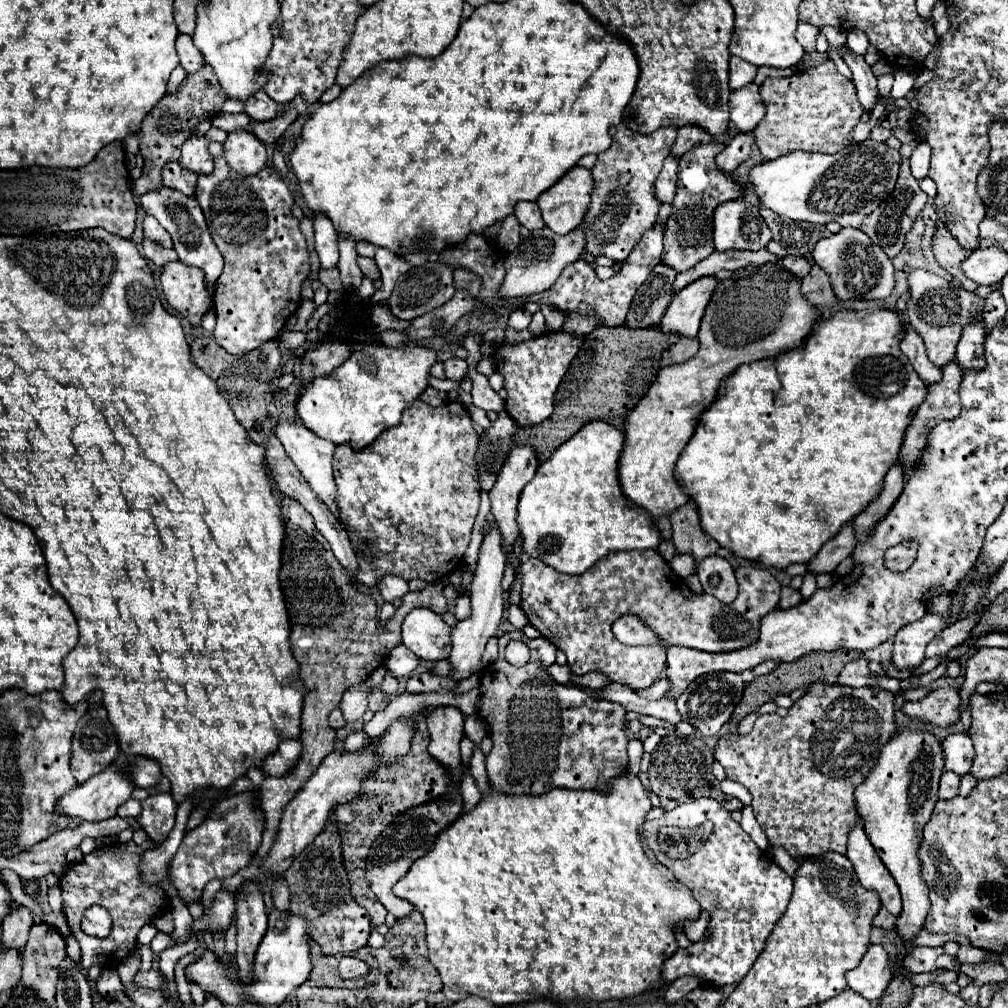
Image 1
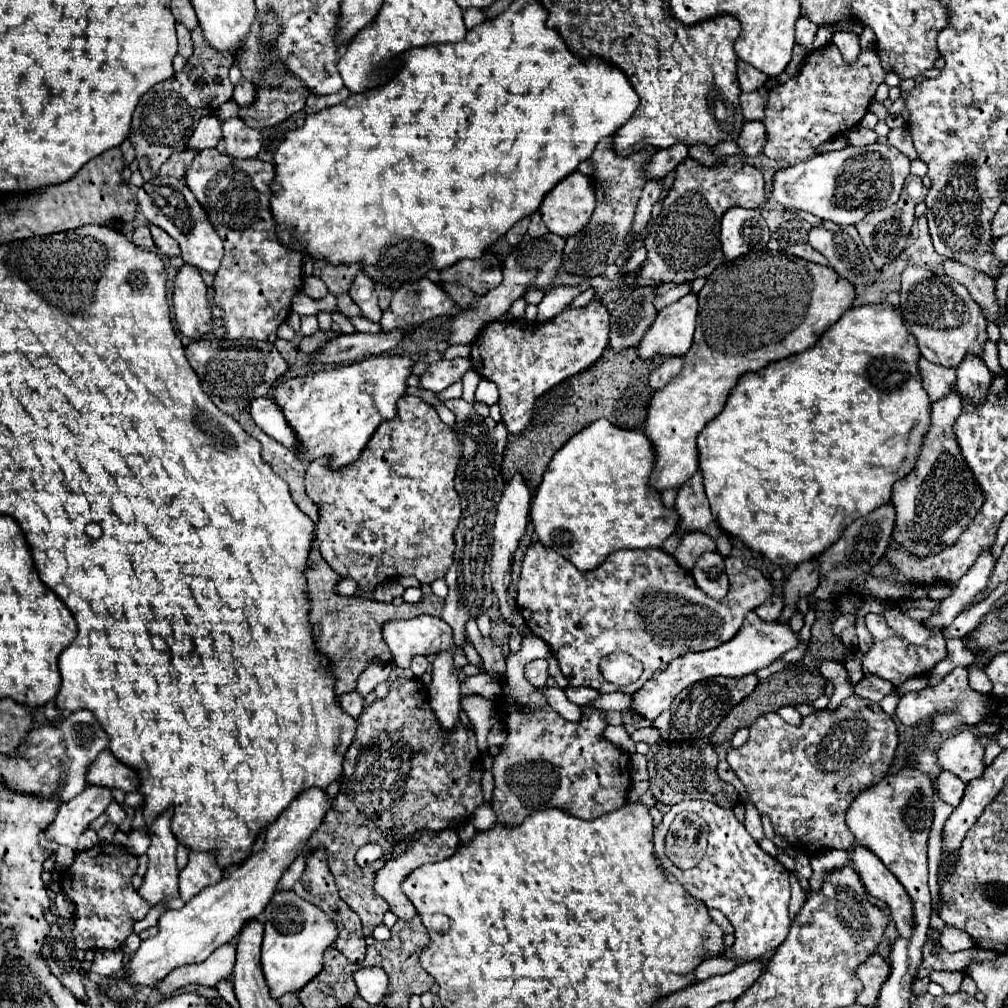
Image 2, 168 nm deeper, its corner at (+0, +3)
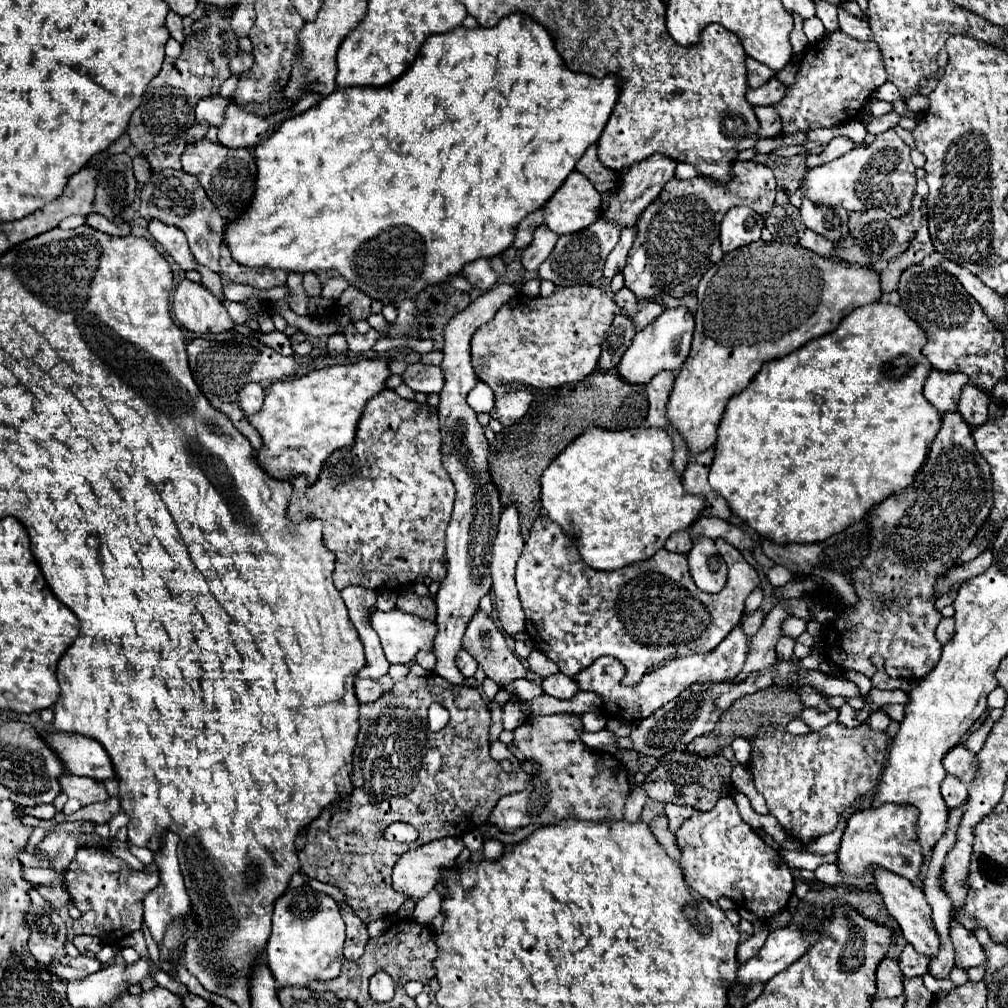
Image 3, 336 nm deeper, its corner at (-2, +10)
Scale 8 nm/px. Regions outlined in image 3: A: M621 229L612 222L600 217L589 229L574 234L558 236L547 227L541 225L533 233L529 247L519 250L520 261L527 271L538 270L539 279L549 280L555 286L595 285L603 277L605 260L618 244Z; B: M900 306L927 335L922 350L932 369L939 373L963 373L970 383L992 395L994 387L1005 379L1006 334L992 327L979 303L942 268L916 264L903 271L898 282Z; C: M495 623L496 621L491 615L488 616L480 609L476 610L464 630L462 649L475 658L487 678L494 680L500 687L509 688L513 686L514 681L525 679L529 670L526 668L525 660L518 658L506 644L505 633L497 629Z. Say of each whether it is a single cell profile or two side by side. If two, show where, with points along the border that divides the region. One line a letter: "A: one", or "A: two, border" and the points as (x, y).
A: two, border (558, 236), (556, 244), (538, 266), (538, 269)
B: one
C: one

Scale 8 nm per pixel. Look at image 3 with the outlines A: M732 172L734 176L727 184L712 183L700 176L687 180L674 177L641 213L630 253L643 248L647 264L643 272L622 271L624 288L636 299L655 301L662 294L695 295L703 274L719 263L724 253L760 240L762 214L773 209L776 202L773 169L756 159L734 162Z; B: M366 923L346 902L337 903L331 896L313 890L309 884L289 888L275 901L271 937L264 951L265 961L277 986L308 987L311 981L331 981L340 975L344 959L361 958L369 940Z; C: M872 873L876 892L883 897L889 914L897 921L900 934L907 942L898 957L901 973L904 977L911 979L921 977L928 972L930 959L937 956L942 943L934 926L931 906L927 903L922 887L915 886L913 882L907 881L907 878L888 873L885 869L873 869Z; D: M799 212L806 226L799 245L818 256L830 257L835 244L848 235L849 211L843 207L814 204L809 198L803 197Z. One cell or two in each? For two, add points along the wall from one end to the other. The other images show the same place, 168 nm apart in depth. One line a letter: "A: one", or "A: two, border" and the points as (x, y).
A: two, border (761, 214), (745, 206), (736, 206), (722, 218), (719, 223), (718, 240), (723, 253)
B: two, border (339, 903), (339, 912), (345, 925), (345, 939), (342, 947), (344, 958)
C: two, border (907, 943), (918, 953), (922, 953), (930, 958)
D: two, border (806, 229), (809, 228), (821, 233), (834, 244)

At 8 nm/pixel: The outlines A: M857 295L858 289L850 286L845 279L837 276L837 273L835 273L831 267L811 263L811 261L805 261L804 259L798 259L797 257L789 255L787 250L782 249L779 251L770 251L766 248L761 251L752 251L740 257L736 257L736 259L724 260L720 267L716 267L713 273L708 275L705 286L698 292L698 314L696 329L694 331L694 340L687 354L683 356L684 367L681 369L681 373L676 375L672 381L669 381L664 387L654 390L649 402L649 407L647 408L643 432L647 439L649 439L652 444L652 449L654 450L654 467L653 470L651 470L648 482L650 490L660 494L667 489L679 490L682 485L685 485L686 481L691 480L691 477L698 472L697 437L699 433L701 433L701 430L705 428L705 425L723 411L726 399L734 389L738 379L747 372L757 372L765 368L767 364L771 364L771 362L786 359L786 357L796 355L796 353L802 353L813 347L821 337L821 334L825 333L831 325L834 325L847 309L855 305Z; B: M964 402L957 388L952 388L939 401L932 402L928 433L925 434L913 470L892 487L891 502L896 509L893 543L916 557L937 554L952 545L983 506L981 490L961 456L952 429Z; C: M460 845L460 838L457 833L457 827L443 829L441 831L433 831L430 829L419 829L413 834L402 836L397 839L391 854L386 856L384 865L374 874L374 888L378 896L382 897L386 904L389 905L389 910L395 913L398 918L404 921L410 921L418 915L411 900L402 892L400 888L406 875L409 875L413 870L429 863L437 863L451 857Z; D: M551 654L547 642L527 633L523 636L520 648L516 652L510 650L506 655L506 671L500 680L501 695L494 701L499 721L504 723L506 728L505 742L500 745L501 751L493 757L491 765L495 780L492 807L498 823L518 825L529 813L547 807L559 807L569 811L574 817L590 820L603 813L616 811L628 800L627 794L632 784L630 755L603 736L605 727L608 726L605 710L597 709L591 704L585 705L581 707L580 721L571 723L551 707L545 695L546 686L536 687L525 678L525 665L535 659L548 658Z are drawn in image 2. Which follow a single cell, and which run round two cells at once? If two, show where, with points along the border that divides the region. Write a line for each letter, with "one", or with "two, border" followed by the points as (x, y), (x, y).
A: one
B: one
C: one
D: one

